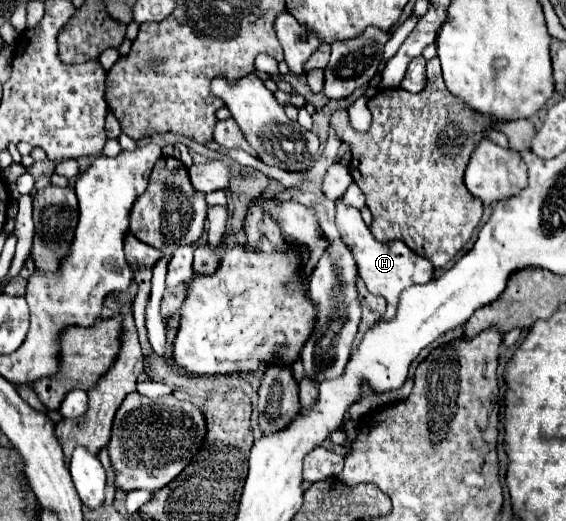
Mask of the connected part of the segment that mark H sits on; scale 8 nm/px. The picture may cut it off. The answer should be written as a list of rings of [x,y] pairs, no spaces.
[[[342,198],[336,200],[336,226],[340,230],[342,240],[350,246],[356,264],[358,264],[358,274],[364,280],[364,284],[368,286],[368,290],[372,294],[382,294],[388,302],[386,314],[384,318],[392,318],[394,314],[394,306],[398,302],[398,296],[404,288],[414,286],[414,284],[426,284],[432,280],[434,276],[434,266],[430,260],[418,256],[416,252],[412,252],[402,240],[392,240],[392,242],[378,242],[370,228],[364,224],[360,210],[354,206],[346,206],[342,202]]]

